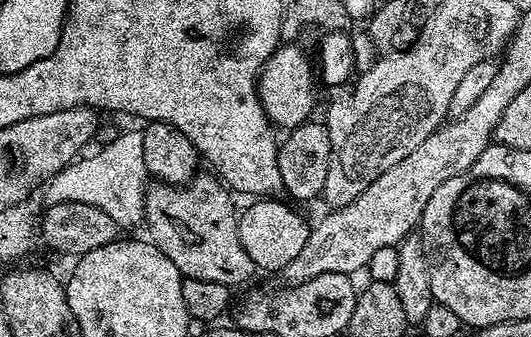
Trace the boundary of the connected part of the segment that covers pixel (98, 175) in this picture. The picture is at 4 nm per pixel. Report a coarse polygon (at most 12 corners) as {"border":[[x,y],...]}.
{"border":[[142,129],[76,158],[42,191],[47,206],[93,204],[120,228],[144,221]]}

